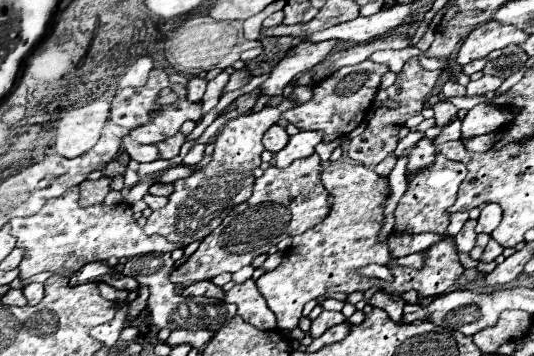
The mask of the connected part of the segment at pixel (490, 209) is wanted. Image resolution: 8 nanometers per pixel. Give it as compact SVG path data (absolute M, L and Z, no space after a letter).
M485 204L481 208L481 216L477 220L477 232L491 234L499 222L501 222L501 208L497 204Z

